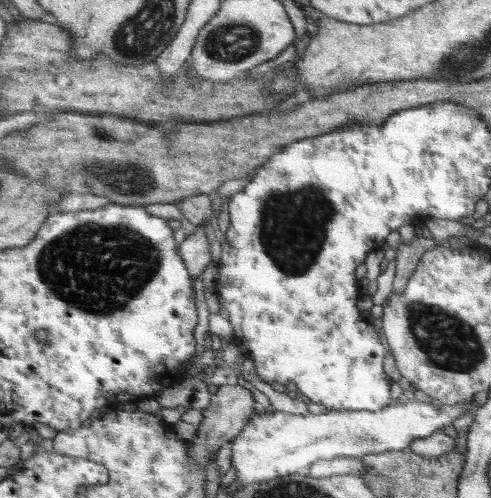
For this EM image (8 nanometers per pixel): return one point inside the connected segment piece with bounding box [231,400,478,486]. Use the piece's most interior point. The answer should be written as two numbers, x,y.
272,445

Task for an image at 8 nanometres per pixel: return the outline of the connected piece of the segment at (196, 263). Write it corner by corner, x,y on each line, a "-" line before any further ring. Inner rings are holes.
206,221
196,225
194,233
187,236
178,247
178,250
181,250
181,257
185,261
185,266
188,267
189,274
194,280
213,262
210,255
210,243
204,230
204,223

